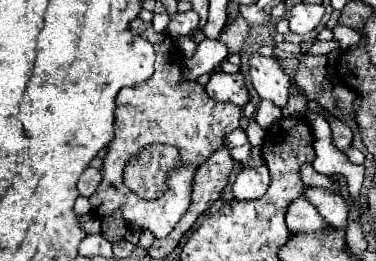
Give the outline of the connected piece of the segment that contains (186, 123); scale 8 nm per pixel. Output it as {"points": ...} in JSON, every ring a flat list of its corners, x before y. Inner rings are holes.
{"points":[[142,19,130,21,130,31,134,35,144,37,154,45,156,51,156,71,150,79,144,83,138,83,134,87,120,89,116,97,116,125,114,125,114,139,106,147,104,163,102,163,102,181,96,187,96,191,90,197,92,209,100,215,112,215,114,209,120,209,126,221,132,221,140,225,142,229,150,229,154,237,166,237,174,225,180,221,180,217,188,211,188,199,192,193,192,177,194,171,222,145,222,139,236,127,240,127,242,107,232,103,216,103,206,95,206,89,198,85,196,81,182,83,180,85,180,49,176,41,168,33,156,33,152,29,152,23,144,23],[152,143,166,143,180,151,180,165,172,167,168,173,168,189,162,193,162,197,148,201,140,195,132,193,124,181,124,165,130,155,142,151,146,145]]}

